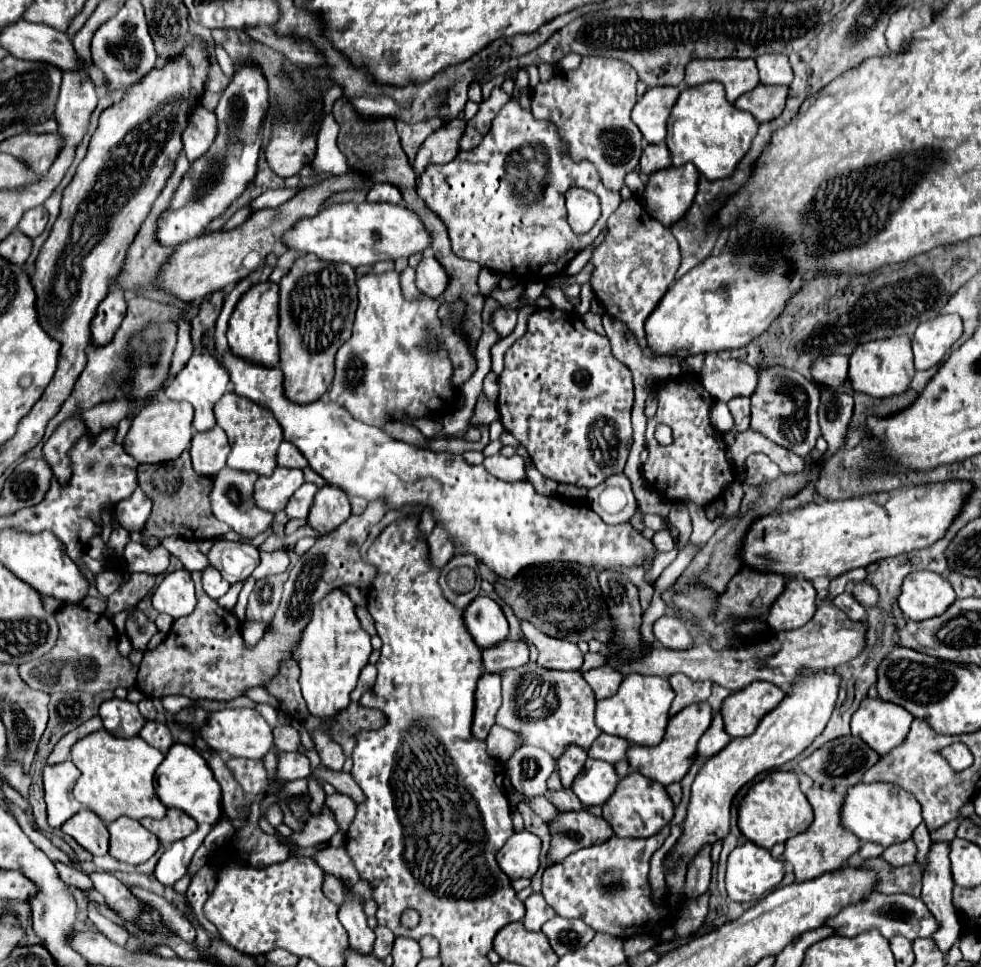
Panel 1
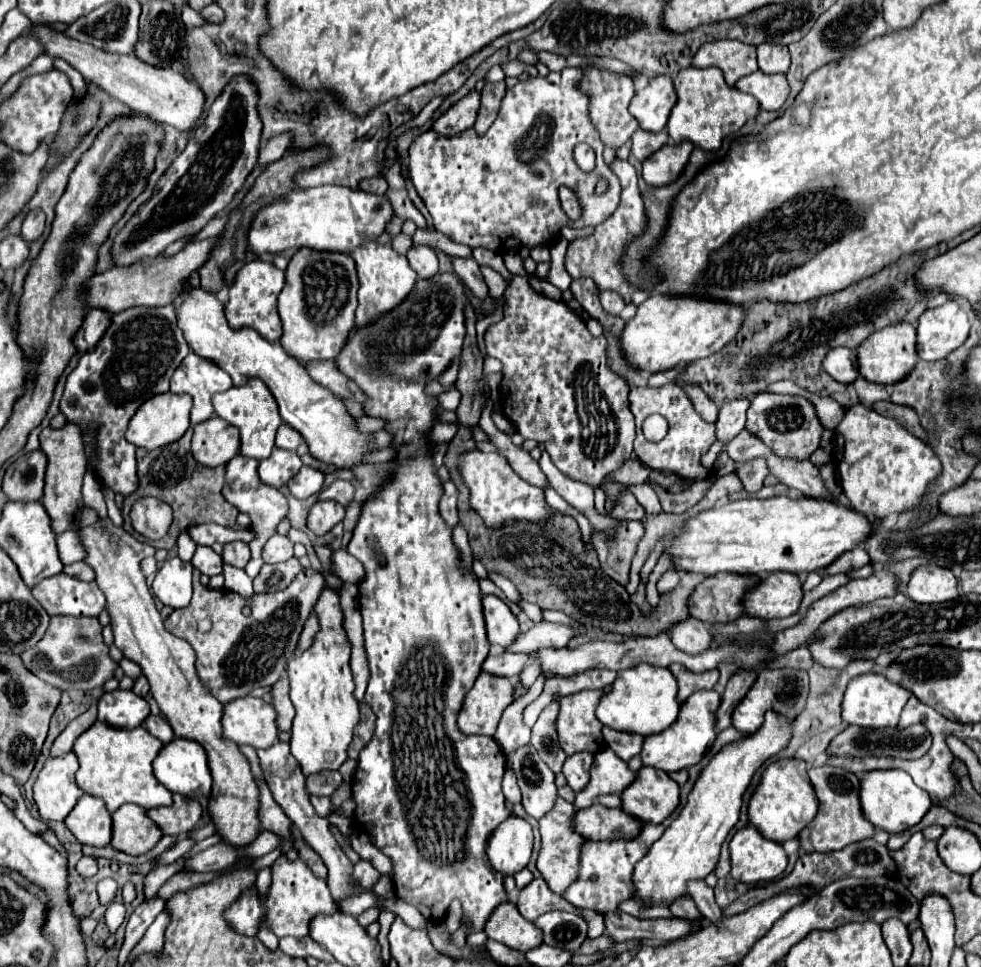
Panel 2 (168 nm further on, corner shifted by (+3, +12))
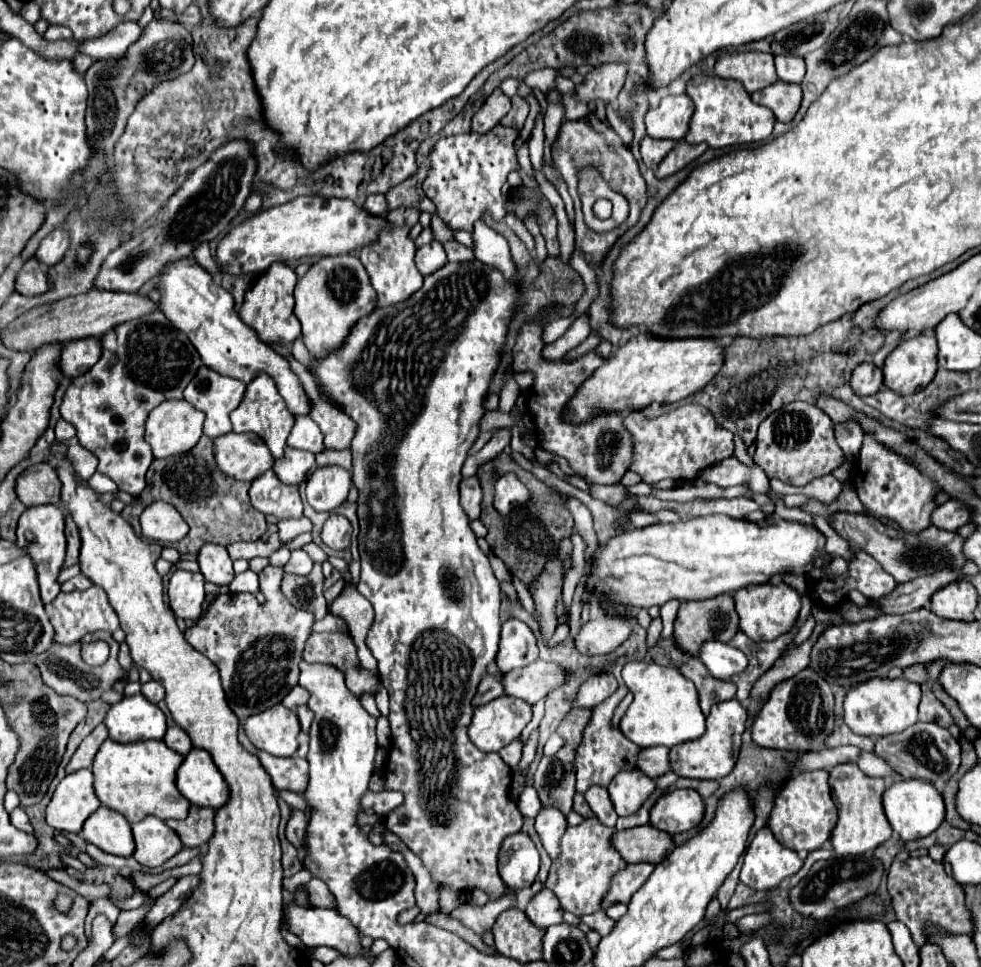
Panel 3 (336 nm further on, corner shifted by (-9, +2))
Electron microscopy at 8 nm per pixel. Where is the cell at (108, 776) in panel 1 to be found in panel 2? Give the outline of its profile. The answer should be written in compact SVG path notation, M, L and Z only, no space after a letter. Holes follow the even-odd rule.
M96 721L74 743L74 753L80 761L76 783L84 793L104 799L110 813L114 813L124 803L136 803L144 809L170 805L172 793L160 785L152 773L152 761L162 747L162 741L152 737L144 727L116 729Z

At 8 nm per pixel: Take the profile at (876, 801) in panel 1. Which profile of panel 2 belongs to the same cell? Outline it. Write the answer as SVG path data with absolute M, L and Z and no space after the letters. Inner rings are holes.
M870 771L860 779L860 801L864 817L878 829L894 835L922 821L926 811L932 807L930 795L920 789L906 771Z

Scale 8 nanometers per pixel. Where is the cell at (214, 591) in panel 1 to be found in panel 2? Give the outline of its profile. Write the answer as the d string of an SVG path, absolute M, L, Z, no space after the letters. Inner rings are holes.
M206 545L196 547L196 553L192 557L192 565L200 573L206 573L208 577L222 573L222 557L212 547L206 547Z

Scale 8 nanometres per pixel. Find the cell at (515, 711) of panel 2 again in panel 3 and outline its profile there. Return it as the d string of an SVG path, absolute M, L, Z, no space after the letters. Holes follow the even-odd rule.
M512 741L510 745L506 745L502 751L500 751L500 757L506 761L506 765L510 765L512 769L520 763L520 757L522 757L522 741Z

